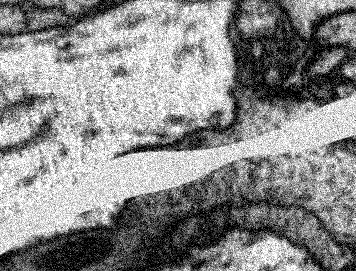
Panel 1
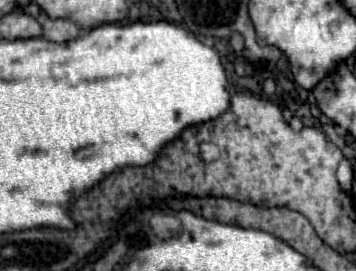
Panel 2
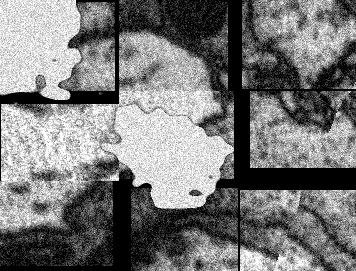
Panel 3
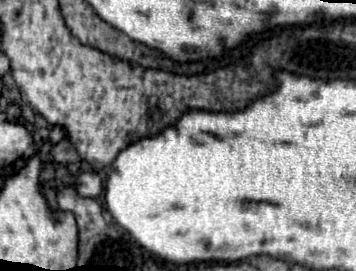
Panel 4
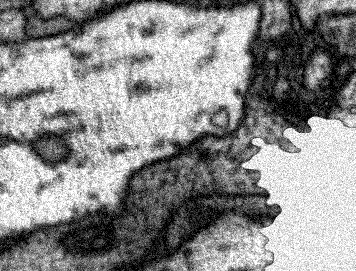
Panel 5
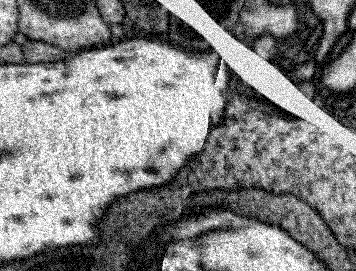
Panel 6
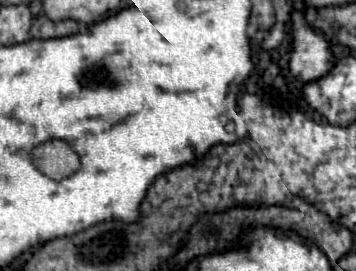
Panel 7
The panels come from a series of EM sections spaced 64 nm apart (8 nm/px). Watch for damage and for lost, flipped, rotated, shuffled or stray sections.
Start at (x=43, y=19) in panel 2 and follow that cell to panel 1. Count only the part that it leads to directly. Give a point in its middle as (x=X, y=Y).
(x=37, y=20)

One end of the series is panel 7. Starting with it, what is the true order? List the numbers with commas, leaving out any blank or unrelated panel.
7, 5, 1, 6, 4, 3, 2

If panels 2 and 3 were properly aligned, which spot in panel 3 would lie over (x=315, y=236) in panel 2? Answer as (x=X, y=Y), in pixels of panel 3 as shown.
(x=323, y=234)

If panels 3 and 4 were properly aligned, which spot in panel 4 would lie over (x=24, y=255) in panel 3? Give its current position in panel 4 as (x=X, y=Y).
(x=342, y=59)

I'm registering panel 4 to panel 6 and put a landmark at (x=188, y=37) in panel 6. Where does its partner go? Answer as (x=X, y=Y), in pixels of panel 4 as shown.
(x=123, y=253)

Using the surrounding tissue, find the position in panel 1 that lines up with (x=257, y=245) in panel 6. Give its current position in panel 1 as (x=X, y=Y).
(x=259, y=259)

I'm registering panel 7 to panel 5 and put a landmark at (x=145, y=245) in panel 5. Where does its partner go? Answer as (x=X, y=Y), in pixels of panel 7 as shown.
(x=152, y=254)

